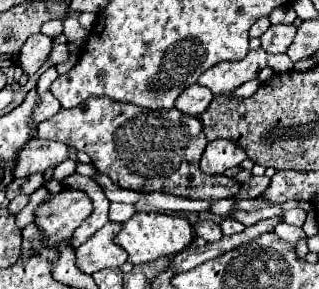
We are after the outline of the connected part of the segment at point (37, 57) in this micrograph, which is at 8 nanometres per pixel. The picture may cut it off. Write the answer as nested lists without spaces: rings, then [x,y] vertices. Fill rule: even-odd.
[[[37,33],[35,37],[27,39],[19,57],[19,65],[27,75],[33,75],[47,61],[51,53],[51,45],[53,45],[53,39],[43,33]]]

